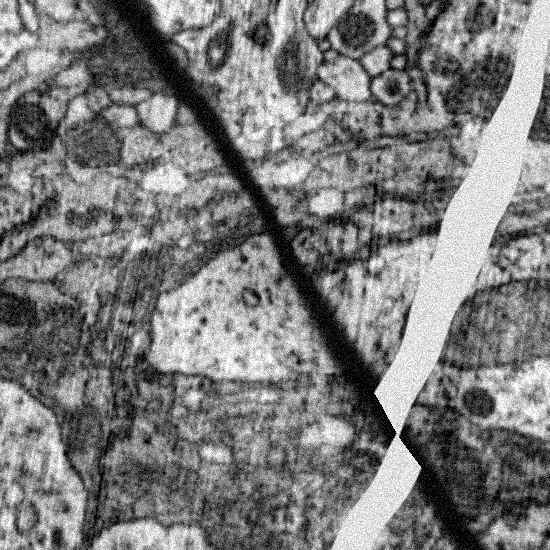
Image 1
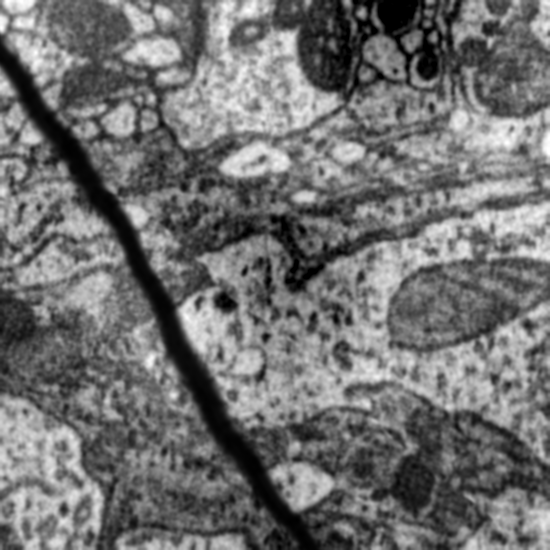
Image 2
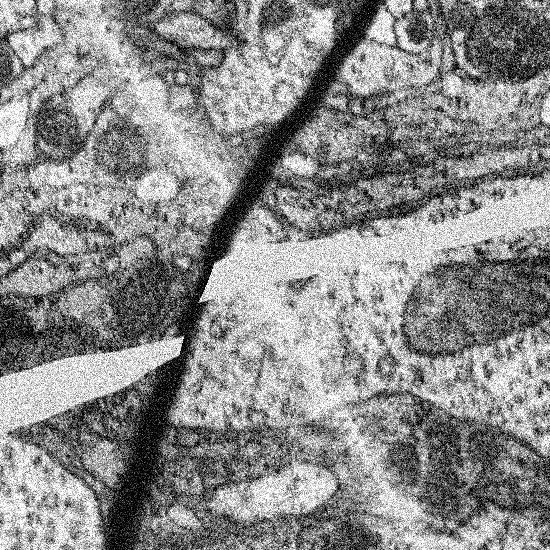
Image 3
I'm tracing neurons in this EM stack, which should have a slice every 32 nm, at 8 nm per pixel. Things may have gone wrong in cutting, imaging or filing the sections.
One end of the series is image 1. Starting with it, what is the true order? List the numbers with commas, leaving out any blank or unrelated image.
1, 3, 2

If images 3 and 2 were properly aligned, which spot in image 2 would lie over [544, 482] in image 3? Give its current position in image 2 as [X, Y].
[521, 462]

